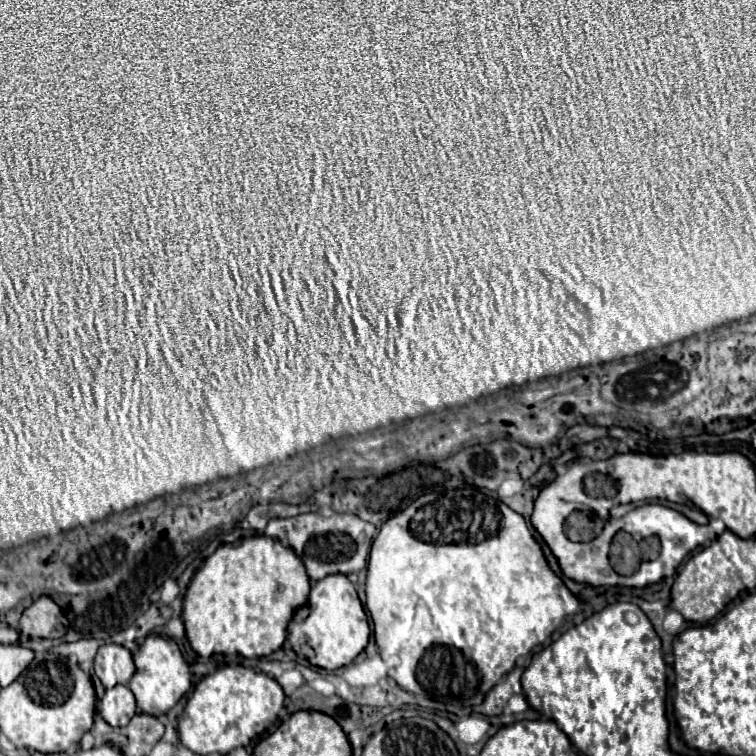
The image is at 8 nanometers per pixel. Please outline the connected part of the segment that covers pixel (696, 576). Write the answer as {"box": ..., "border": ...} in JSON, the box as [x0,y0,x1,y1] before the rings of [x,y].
{"box":[670,541,744,623],"border":[[[714,541],[710,547],[696,553],[678,573],[670,591],[670,609],[678,611],[686,621],[708,623],[710,619],[718,617],[726,609],[726,605],[734,597],[738,597],[740,591],[744,591],[744,583],[738,575],[738,569],[722,553],[718,541]]]}

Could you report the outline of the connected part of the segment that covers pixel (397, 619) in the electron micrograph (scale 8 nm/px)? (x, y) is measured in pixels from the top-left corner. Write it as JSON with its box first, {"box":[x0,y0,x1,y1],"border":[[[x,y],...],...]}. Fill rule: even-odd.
{"box":[366,487,566,709],"border":[[[466,487],[466,489],[454,489],[454,491],[442,491],[442,493],[426,493],[418,497],[414,503],[410,503],[406,509],[396,513],[394,517],[390,517],[380,527],[380,533],[372,543],[370,561],[368,561],[366,607],[372,615],[374,639],[376,639],[380,657],[388,667],[388,677],[392,677],[404,691],[468,709],[468,707],[480,705],[486,699],[486,693],[514,667],[518,657],[528,655],[534,647],[542,645],[562,625],[562,621],[566,619],[562,589],[566,589],[562,579],[548,565],[542,545],[534,539],[532,531],[528,531],[524,517],[508,509],[508,505],[504,505],[502,501],[488,497],[478,489]]]}

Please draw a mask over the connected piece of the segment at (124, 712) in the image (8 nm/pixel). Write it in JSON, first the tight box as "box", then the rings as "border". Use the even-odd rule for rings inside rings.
{"box":[100,685,136,727],"border":[[[116,685],[106,691],[100,701],[100,715],[112,727],[124,727],[136,715],[136,699],[126,685]]]}

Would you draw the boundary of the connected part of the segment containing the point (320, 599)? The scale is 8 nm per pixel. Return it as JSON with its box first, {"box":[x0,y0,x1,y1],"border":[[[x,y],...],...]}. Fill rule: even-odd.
{"box":[288,575,371,671],"border":[[[328,575],[318,581],[308,597],[308,603],[300,607],[288,625],[288,641],[300,659],[308,659],[310,665],[332,671],[352,663],[352,659],[366,647],[371,635],[368,617],[356,595],[354,585],[346,575]]]}

